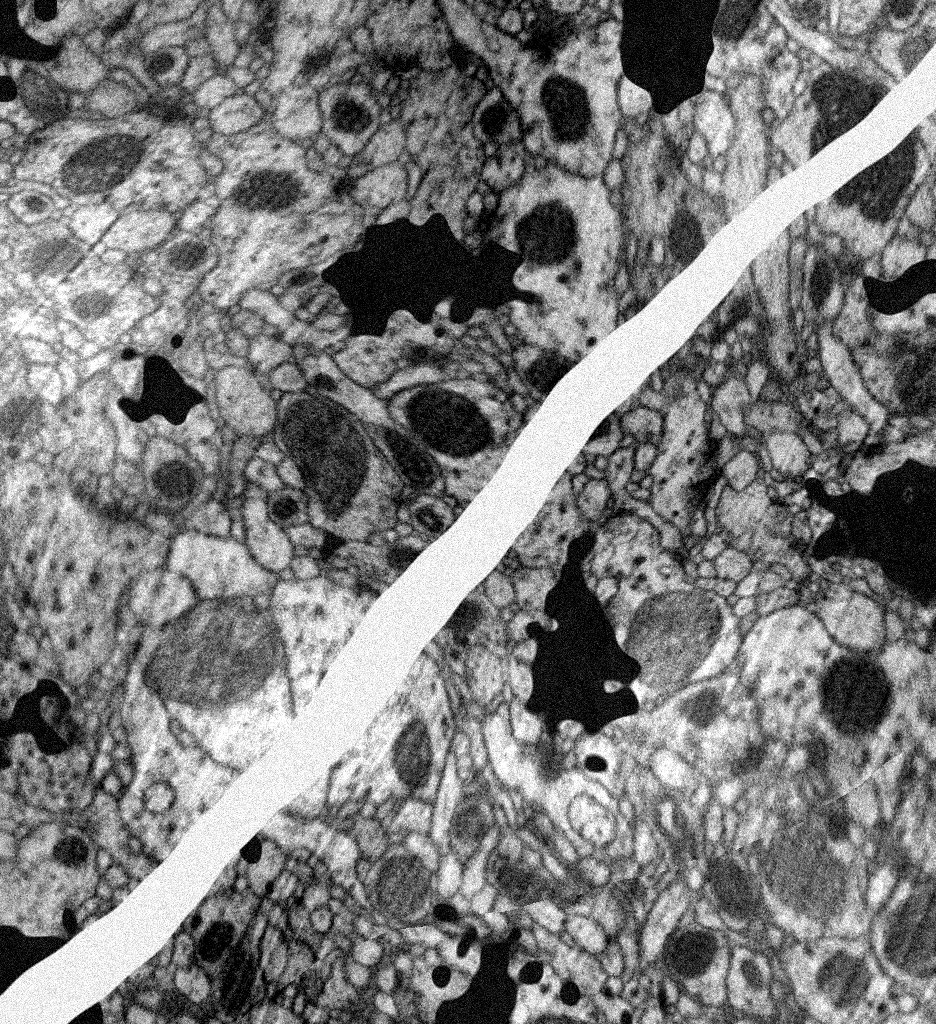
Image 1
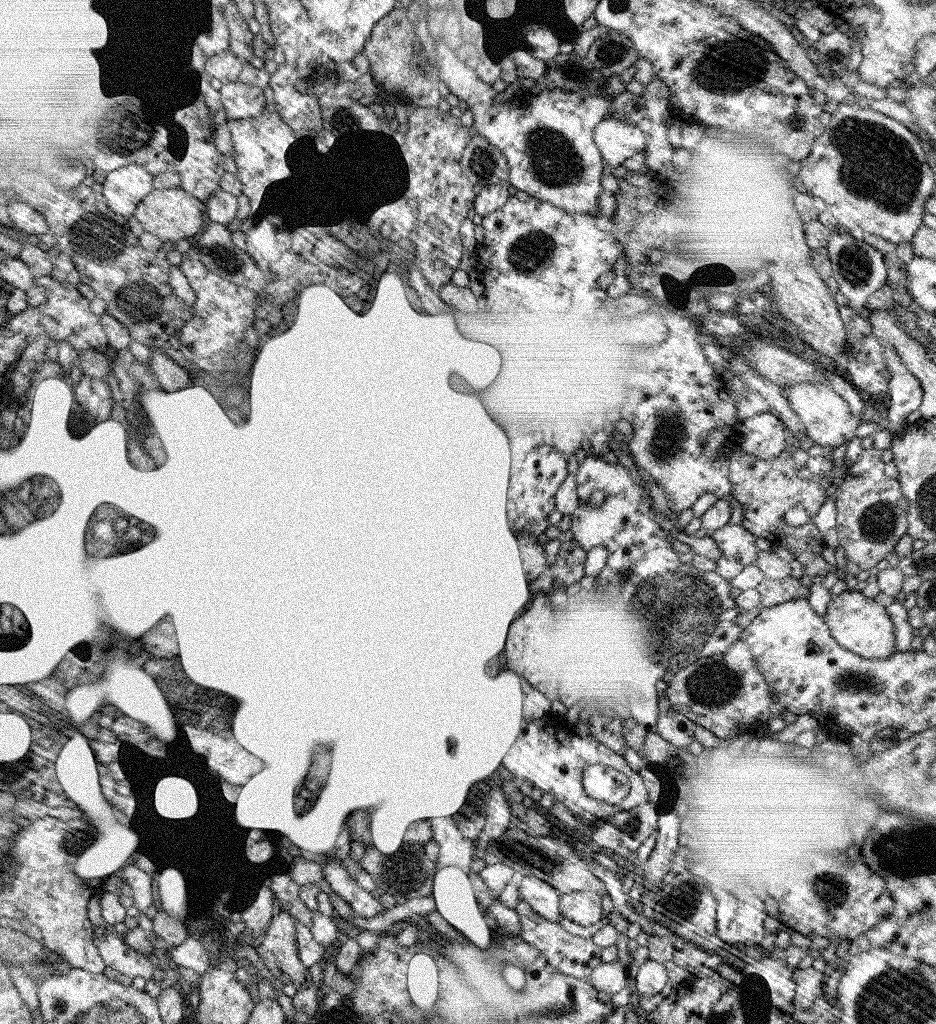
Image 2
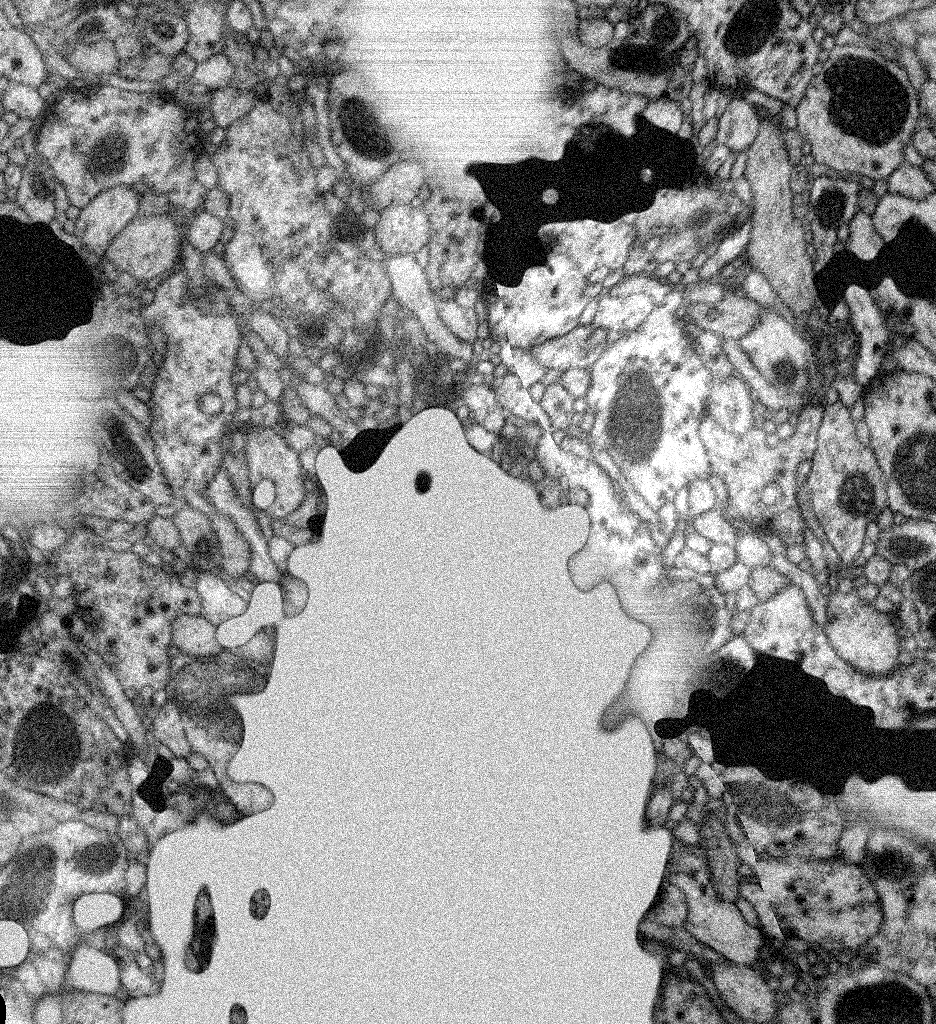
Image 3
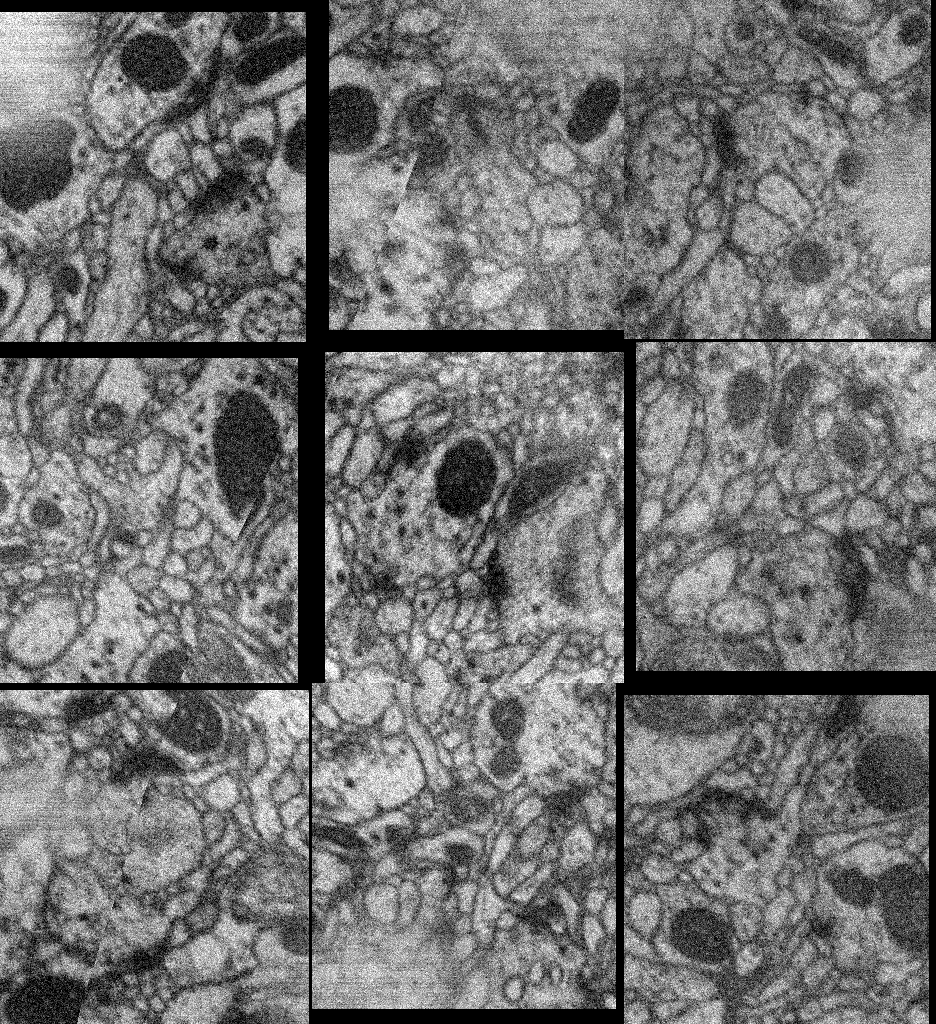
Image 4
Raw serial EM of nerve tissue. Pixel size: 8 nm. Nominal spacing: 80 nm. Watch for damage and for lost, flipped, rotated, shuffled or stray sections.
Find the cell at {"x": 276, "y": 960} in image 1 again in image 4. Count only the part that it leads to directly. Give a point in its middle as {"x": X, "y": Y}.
{"x": 643, "y": 913}

